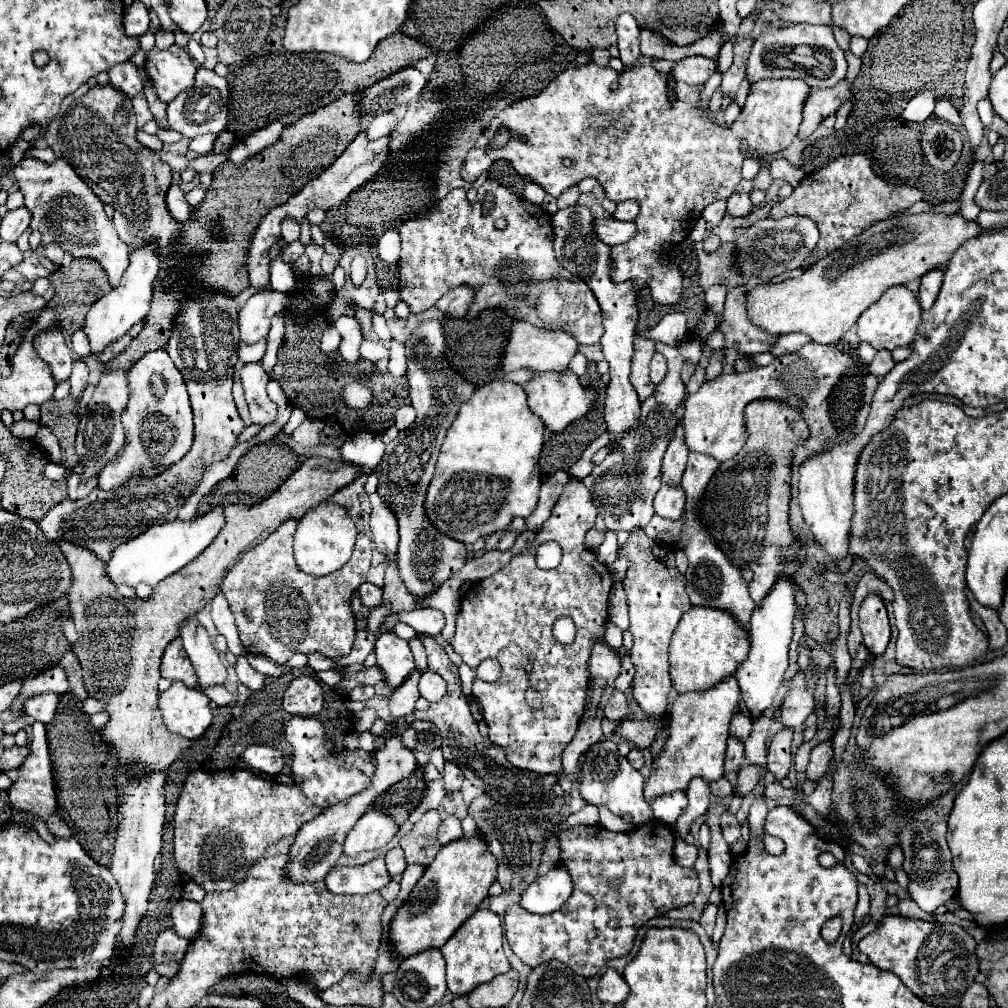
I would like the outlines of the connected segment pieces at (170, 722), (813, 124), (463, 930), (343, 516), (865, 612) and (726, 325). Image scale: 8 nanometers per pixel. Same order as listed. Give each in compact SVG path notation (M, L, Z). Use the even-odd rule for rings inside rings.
M174 682L166 692L160 694L160 712L164 724L184 736L184 738L198 738L212 722L210 700L204 692L186 688L182 682Z
M842 80L838 86L834 88L810 88L810 94L804 102L804 120L800 124L800 130L798 130L798 136L800 140L806 140L818 126L820 122L834 114L838 110L838 106L850 98L852 94L852 88L846 84L846 80Z
M488 908L476 910L448 940L440 952L446 960L446 980L448 980L448 990L456 996L466 996L470 994L478 984L490 982L494 976L504 974L510 970L508 958L502 948L502 920L498 914L494 914Z
M322 502L314 508L310 508L298 522L296 536L294 536L294 558L298 562L298 568L312 576L326 576L334 570L340 570L352 556L352 548L356 542L358 530L348 516L346 508Z
M870 594L860 606L860 630L862 630L862 644L868 648L870 654L880 656L890 640L890 624L886 606L880 596Z
M736 286L728 290L722 316L724 316L724 322L718 330L724 332L726 336L726 348L736 348L738 352L752 356L758 352L768 352L778 340L778 334L764 332L762 328L750 324L746 316L746 288L744 286Z

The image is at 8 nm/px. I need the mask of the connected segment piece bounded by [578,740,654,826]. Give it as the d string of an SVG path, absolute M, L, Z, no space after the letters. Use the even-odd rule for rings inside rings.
M600 740L598 744L590 746L588 752L582 756L580 766L582 766L582 778L578 782L580 784L578 792L584 802L588 802L592 806L606 806L616 816L632 814L636 826L642 826L654 818L650 812L650 806L646 804L644 794L642 794L642 790L644 790L642 774L638 770L634 770L624 756L618 754L618 748L614 742Z

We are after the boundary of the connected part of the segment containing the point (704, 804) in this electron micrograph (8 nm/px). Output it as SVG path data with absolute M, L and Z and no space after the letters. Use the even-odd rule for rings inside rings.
M692 780L692 782L690 782L690 788L686 790L688 808L686 808L686 812L680 816L680 820L676 822L676 826L678 826L678 836L680 836L680 838L684 838L684 836L690 832L692 820L700 818L700 816L708 810L708 794L710 794L710 788L708 788L706 782L702 782L702 780Z

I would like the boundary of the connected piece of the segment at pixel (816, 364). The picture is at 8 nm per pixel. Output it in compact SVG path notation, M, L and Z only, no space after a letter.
M816 342L806 344L802 352L786 354L776 358L770 366L764 368L750 368L740 374L722 374L714 380L708 380L696 394L686 398L686 414L682 418L684 428L684 442L690 452L700 452L716 458L718 462L726 462L740 452L746 442L748 430L744 424L744 408L752 400L760 398L774 398L786 400L796 408L814 408L820 406L834 384L846 374L854 372L854 362L850 354L840 352L834 346L820 346Z

